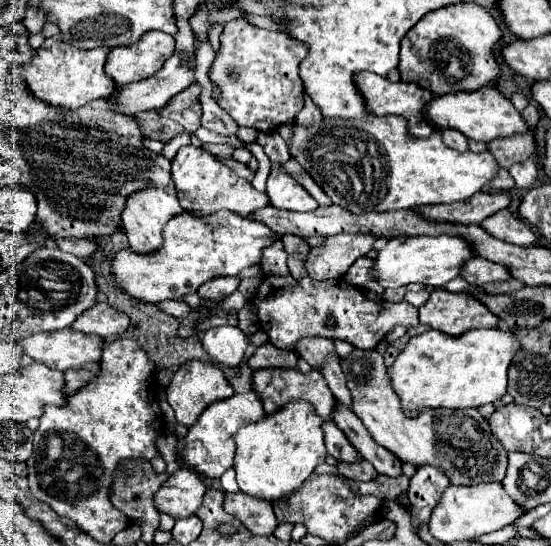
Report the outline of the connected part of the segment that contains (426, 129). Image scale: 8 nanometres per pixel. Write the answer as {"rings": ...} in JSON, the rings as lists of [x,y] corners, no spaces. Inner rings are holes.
{"rings":[[[358,72],[356,74],[356,86],[358,86],[360,94],[366,100],[368,110],[374,116],[388,116],[388,114],[404,116],[408,120],[408,132],[412,132],[414,136],[430,136],[430,134],[436,132],[436,128],[432,124],[428,124],[428,118],[424,114],[426,106],[434,98],[432,92],[428,92],[426,88],[420,88],[418,84],[412,84],[412,82],[396,82],[396,84],[392,84],[388,78],[376,76],[372,72]]]}

